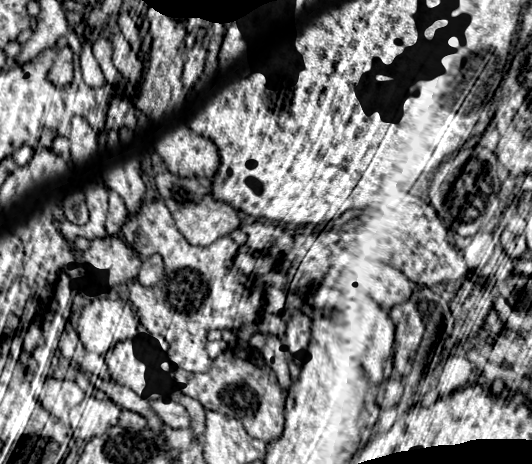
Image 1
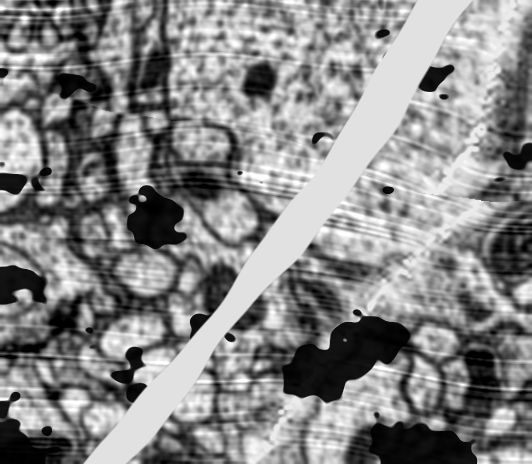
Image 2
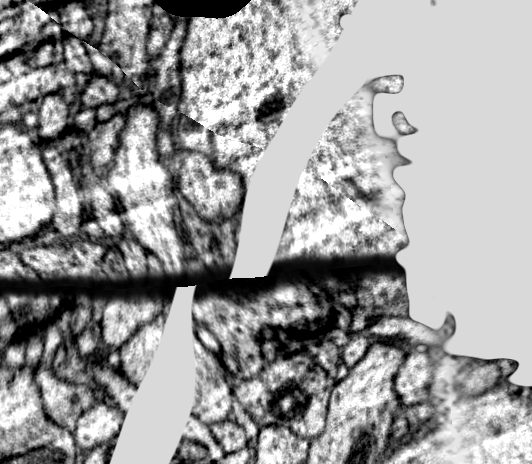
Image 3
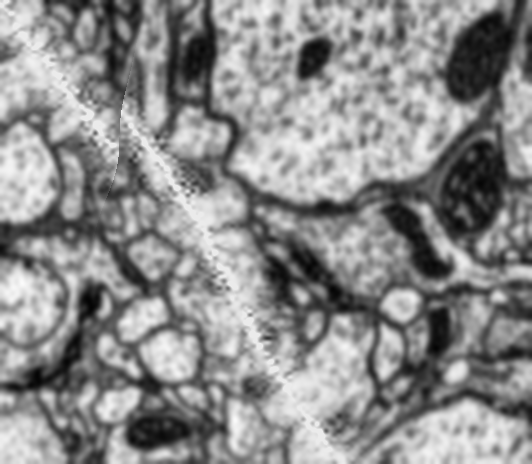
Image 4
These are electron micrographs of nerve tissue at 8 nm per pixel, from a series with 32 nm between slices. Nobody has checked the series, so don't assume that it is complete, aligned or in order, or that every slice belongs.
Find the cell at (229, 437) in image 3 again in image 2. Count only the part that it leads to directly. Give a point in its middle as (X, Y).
(213, 441)

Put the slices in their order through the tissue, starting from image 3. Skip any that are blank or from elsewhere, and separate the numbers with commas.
3, 1, 2, 4

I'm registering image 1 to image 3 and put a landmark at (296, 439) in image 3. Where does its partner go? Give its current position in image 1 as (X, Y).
(249, 436)

